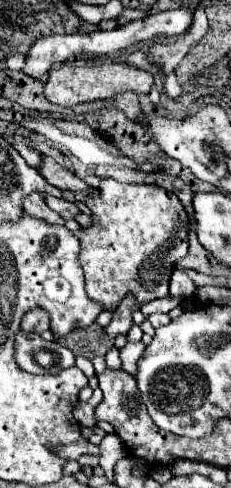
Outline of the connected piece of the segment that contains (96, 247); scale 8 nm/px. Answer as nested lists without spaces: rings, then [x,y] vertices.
[[[103,178],[99,188],[85,196],[93,224],[79,228],[75,236],[81,242],[81,264],[85,270],[85,290],[91,300],[115,310],[131,292],[139,304],[169,294],[169,278],[177,260],[187,256],[189,216],[181,200],[155,184],[123,184]]]

